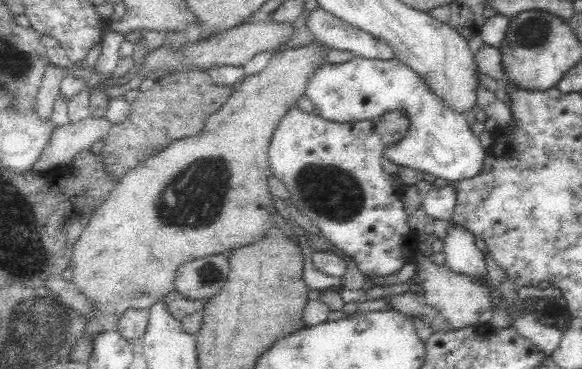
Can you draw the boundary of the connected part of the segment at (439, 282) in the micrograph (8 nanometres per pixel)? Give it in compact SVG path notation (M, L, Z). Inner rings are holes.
M416 250L412 262L419 266L418 276L415 282L420 284L422 294L430 307L436 309L442 319L450 325L450 330L463 329L478 324L479 315L491 309L490 297L488 297L488 287L482 283L486 280L470 279L460 273L454 273L446 265L438 265L424 256L420 250Z

